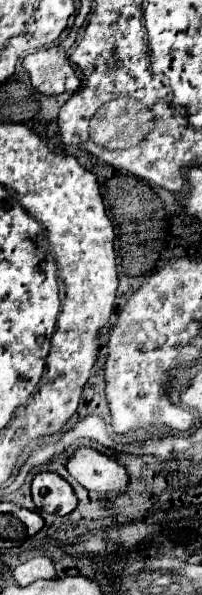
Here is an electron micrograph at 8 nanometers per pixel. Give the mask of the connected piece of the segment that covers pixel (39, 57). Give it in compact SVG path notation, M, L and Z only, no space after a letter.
M75 39L63 41L43 51L35 51L23 59L23 67L29 73L31 85L39 93L59 95L65 91L75 91L81 85L77 71L69 61L69 49L73 43Z

